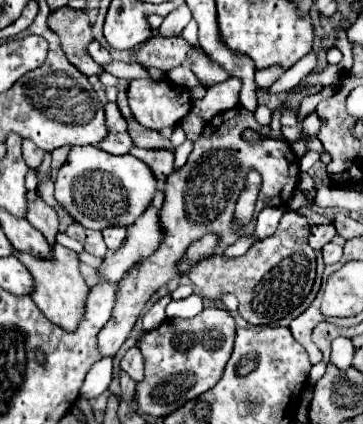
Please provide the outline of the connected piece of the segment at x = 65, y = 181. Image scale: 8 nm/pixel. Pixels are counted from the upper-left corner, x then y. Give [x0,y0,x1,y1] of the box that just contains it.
[55,145,159,231]

